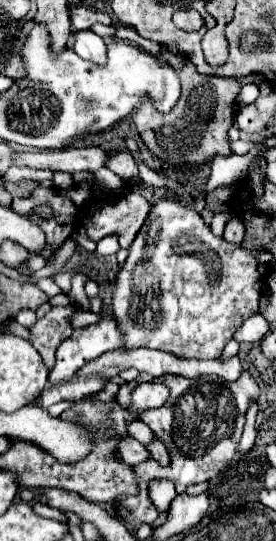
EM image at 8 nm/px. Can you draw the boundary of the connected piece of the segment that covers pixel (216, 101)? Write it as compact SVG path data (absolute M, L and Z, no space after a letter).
M186 62L182 70L178 70L182 80L182 96L176 106L168 112L156 112L152 102L146 100L142 106L132 114L138 134L142 136L144 144L150 148L152 154L160 156L170 164L190 164L192 168L206 166L208 158L214 156L230 156L228 146L228 128L234 124L234 110L236 110L236 96L246 82L254 82L258 76L246 76L242 80L234 78L216 78L216 76L202 76L196 68Z

